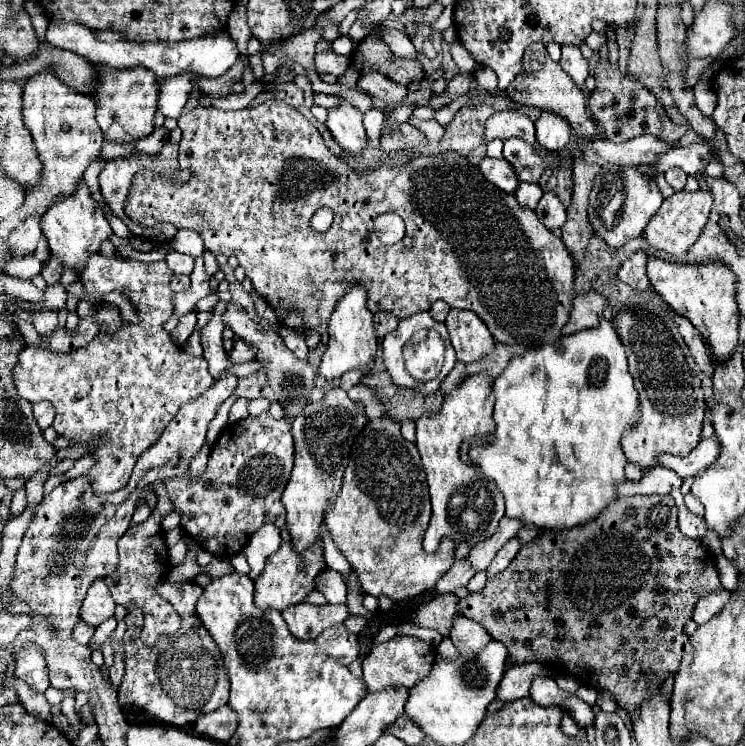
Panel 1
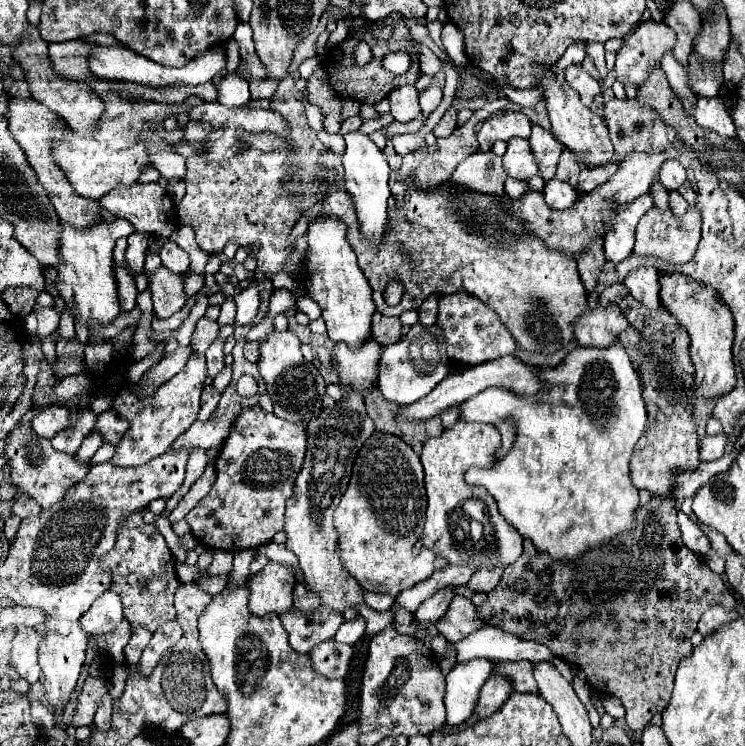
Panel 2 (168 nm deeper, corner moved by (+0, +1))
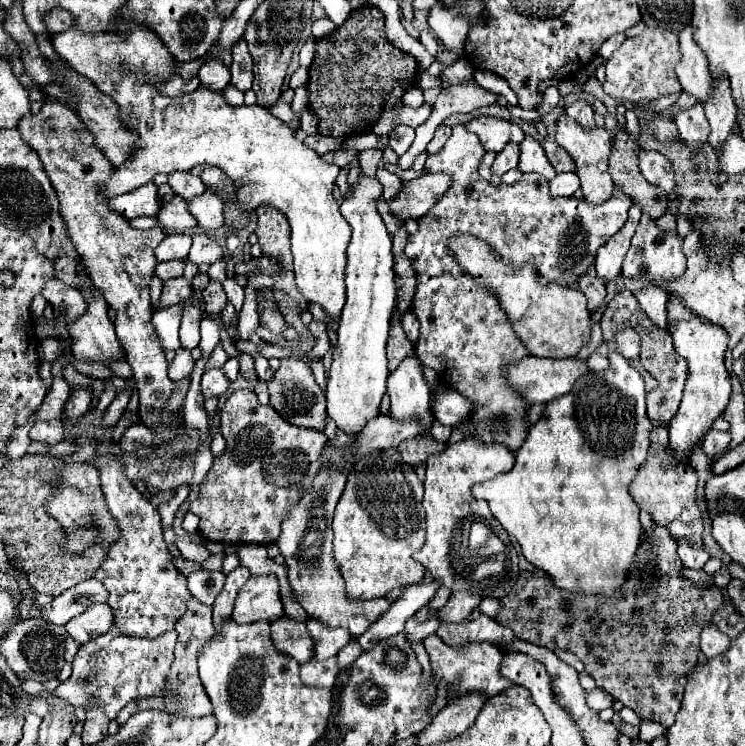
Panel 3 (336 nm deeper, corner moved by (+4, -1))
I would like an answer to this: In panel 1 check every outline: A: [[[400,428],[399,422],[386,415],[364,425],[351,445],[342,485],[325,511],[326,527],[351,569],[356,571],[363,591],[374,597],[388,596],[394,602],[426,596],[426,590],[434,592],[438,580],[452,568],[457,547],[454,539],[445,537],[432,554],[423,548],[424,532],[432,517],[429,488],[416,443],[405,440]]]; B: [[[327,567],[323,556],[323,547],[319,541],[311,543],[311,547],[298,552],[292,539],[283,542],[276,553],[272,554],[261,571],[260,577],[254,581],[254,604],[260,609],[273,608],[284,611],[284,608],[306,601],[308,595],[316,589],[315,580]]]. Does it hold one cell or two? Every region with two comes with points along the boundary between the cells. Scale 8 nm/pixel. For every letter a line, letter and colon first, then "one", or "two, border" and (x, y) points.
A: one
B: one

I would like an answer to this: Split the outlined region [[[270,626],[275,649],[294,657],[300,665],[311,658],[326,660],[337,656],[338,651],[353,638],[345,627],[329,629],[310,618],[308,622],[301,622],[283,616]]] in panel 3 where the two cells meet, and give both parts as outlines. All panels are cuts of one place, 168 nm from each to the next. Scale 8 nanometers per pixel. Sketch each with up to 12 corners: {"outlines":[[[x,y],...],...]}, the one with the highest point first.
{"outlines":[[[283,616],[270,626],[279,652],[300,665],[314,658],[306,622]],[[308,618],[315,641],[314,658],[337,656],[352,634],[345,627],[329,629]]]}

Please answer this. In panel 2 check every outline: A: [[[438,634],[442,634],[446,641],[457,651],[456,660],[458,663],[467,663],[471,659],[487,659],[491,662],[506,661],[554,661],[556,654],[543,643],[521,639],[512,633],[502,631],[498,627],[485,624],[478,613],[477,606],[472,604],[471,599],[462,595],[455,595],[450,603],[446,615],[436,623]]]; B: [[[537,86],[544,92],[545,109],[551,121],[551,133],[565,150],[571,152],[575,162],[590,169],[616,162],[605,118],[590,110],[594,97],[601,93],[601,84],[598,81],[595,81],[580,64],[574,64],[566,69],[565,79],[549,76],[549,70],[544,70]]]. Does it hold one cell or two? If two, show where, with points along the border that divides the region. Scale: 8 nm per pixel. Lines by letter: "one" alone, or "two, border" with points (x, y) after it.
A: two, border (485, 626), (473, 630), (452, 645)
B: two, border (565, 79), (567, 84), (578, 95), (578, 99), (589, 108)

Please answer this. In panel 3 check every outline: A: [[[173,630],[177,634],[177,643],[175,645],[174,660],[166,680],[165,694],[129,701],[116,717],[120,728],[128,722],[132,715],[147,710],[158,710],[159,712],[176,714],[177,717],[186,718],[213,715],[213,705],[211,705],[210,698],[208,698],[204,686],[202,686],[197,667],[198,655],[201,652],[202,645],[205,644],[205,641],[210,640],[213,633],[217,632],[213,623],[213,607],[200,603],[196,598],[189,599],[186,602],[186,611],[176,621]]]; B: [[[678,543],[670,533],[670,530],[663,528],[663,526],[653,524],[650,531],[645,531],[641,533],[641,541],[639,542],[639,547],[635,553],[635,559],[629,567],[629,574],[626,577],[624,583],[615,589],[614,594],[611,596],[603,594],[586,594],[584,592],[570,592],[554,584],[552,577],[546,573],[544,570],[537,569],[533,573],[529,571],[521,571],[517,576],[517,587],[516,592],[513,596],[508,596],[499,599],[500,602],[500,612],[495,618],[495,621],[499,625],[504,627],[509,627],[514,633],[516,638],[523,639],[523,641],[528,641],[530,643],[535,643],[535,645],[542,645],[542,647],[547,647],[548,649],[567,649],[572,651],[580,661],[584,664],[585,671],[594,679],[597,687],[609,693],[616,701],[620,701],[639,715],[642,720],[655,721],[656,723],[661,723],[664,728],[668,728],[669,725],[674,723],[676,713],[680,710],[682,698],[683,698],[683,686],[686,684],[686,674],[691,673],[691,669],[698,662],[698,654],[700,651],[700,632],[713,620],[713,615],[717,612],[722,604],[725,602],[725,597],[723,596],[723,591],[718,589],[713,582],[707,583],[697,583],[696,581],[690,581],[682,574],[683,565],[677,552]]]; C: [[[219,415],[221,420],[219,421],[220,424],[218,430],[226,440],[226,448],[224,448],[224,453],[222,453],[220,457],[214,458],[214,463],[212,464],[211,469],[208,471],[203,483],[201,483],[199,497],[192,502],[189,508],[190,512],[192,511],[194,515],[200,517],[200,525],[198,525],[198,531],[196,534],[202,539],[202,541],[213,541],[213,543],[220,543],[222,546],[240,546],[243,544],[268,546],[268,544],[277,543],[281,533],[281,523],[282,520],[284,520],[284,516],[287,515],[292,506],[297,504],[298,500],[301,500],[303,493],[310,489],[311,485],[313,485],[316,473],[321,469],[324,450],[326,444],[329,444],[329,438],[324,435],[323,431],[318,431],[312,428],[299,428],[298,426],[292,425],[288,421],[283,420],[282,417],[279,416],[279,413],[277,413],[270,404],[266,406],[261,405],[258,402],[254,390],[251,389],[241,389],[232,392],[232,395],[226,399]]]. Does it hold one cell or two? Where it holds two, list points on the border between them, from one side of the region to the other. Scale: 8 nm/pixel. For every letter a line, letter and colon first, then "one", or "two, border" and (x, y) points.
A: one
B: one
C: one

